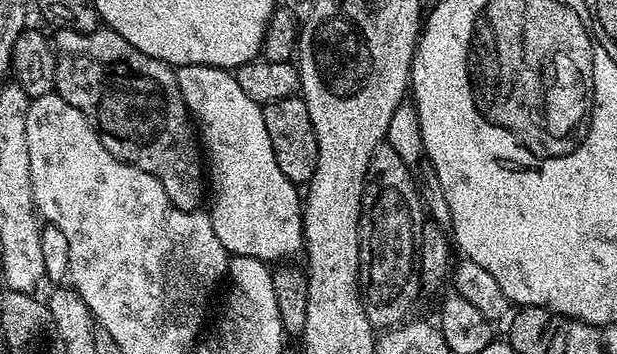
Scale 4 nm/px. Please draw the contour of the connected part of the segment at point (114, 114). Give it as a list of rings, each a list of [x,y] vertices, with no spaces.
[[[61,28],[56,34],[55,93],[67,100],[71,108],[79,108],[79,112],[83,112],[111,156],[130,162],[135,168],[159,179],[174,206],[181,210],[201,210],[201,197],[207,194],[207,170],[203,165],[203,150],[194,123],[179,92],[176,69],[167,62],[139,52],[135,44],[127,44],[123,36],[108,28],[98,28],[90,34]]]

